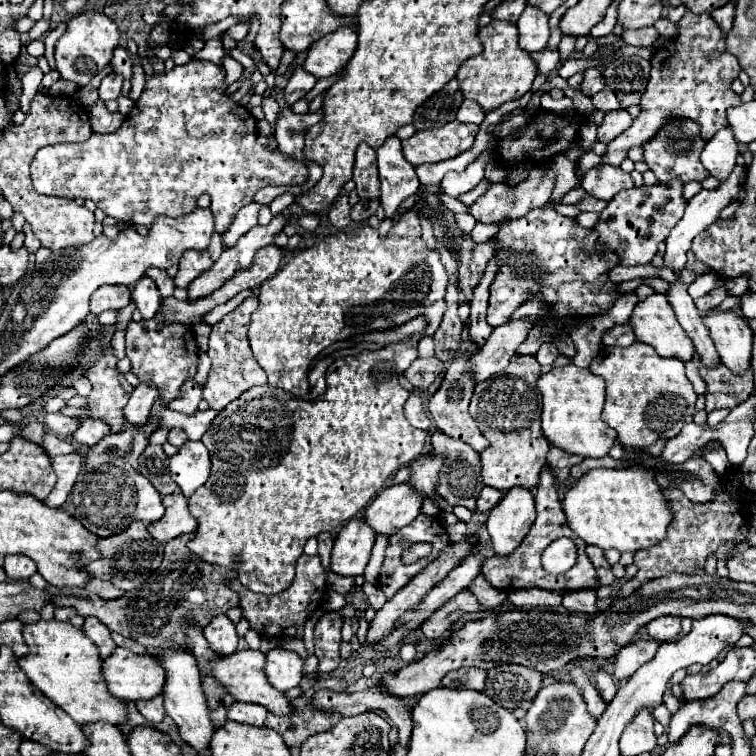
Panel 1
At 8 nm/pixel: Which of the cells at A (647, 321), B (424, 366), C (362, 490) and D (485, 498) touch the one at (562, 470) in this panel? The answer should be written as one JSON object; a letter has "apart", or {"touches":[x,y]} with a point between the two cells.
{"A":"apart","B":"apart","C":"apart","D":"apart"}

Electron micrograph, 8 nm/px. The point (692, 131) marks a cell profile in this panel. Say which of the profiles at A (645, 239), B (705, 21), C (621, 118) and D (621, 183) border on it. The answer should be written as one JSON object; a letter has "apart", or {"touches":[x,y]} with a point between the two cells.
{"A":{"touches":[671,181]},"B":{"touches":[673,119]},"C":"apart","D":"apart"}

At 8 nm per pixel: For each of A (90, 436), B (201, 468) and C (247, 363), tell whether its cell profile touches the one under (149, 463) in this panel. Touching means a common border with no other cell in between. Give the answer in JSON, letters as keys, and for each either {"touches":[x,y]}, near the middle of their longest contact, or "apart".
{"A":"apart","B":{"touches":[171,475]},"C":"apart"}

